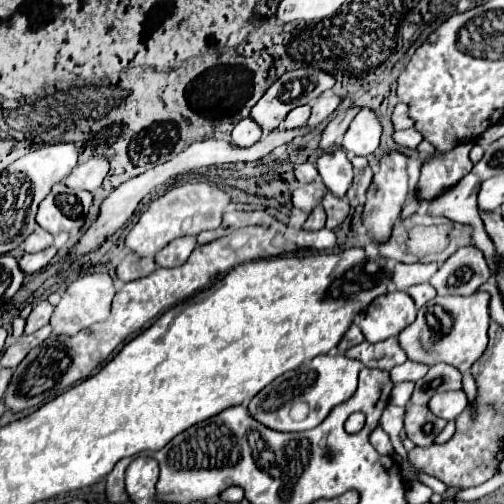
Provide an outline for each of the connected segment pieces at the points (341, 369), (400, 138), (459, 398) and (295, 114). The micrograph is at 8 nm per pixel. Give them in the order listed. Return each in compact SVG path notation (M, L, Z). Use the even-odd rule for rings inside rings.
M334 348L332 352L317 356L312 362L306 362L304 366L300 366L300 370L292 370L292 374L276 378L272 386L266 386L264 390L260 390L260 394L256 394L256 398L250 400L248 410L258 422L278 432L312 430L330 414L334 406L352 398L352 394L356 392L360 370L362 370L360 362L346 358ZM290 410L310 410L310 412L302 422L294 422L290 418Z
M414 128L408 130L396 130L394 132L394 140L402 146L402 148L418 148L418 144L424 140L420 132L416 132Z
M454 390L454 392L438 392L432 400L430 400L430 410L444 418L444 420L454 420L468 404L468 398L462 390Z
M306 104L306 106L298 106L298 108L294 108L294 110L286 116L284 126L286 126L286 128L300 128L300 126L304 126L304 124L308 122L308 118L310 118L310 106L308 106L308 104Z

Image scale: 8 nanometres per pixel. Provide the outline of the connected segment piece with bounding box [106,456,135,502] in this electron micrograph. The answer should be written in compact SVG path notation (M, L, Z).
M135 456L120 460L112 474L108 474L106 478L106 498L112 502L130 502L126 490L124 490L124 470L128 468L128 464L135 459Z

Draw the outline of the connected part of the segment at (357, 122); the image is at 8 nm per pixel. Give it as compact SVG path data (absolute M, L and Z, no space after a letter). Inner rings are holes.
M362 108L342 138L342 146L356 156L370 156L380 144L382 124L374 110Z

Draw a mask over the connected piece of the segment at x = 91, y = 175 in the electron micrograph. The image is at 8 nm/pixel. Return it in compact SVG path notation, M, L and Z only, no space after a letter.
M90 158L88 162L78 164L64 182L70 188L94 192L102 184L102 180L106 178L108 170L110 170L110 162L106 158Z

